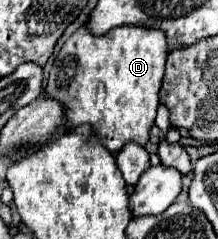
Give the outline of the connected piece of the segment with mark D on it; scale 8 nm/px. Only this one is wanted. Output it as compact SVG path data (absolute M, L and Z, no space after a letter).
M80 26L58 52L44 96L62 104L68 130L88 124L112 154L118 154L128 142L146 146L160 104L158 92L166 54L166 40L160 30L118 26L104 36L92 36L86 26Z

